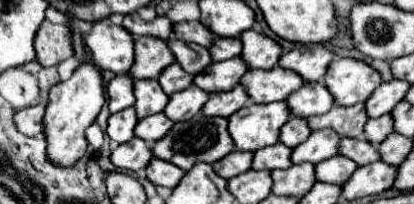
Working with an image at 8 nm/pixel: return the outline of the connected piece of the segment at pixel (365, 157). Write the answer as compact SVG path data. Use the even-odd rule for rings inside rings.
M342 138L338 144L338 154L354 160L358 166L366 166L378 160L378 150L370 142L356 138Z

